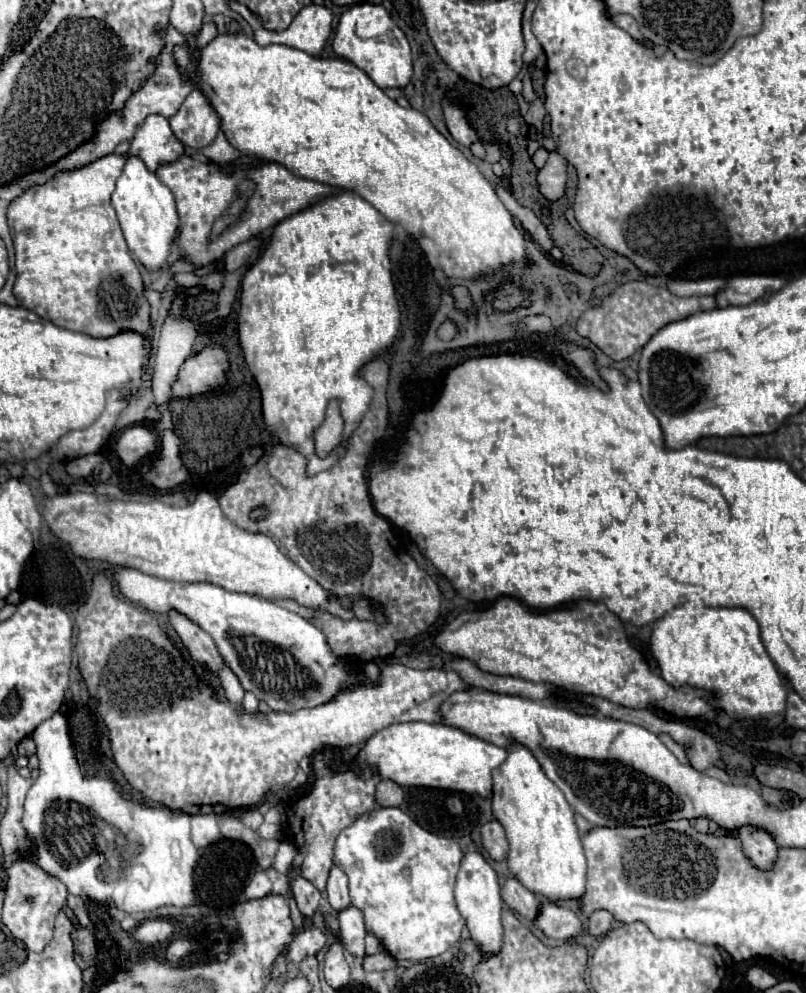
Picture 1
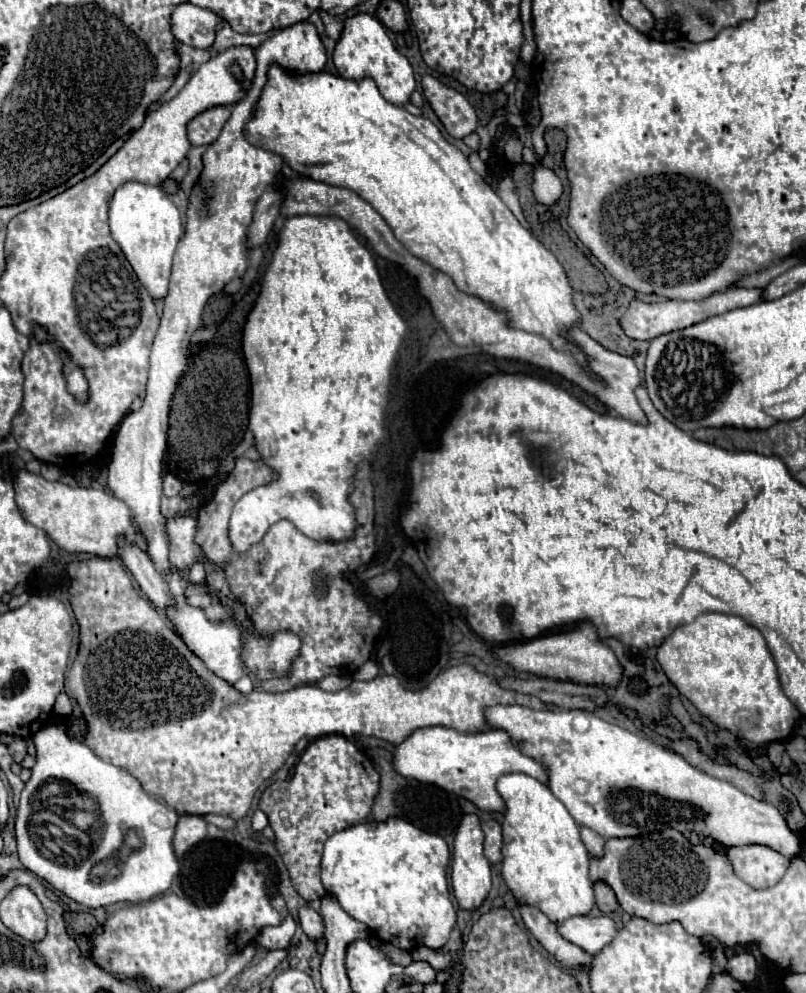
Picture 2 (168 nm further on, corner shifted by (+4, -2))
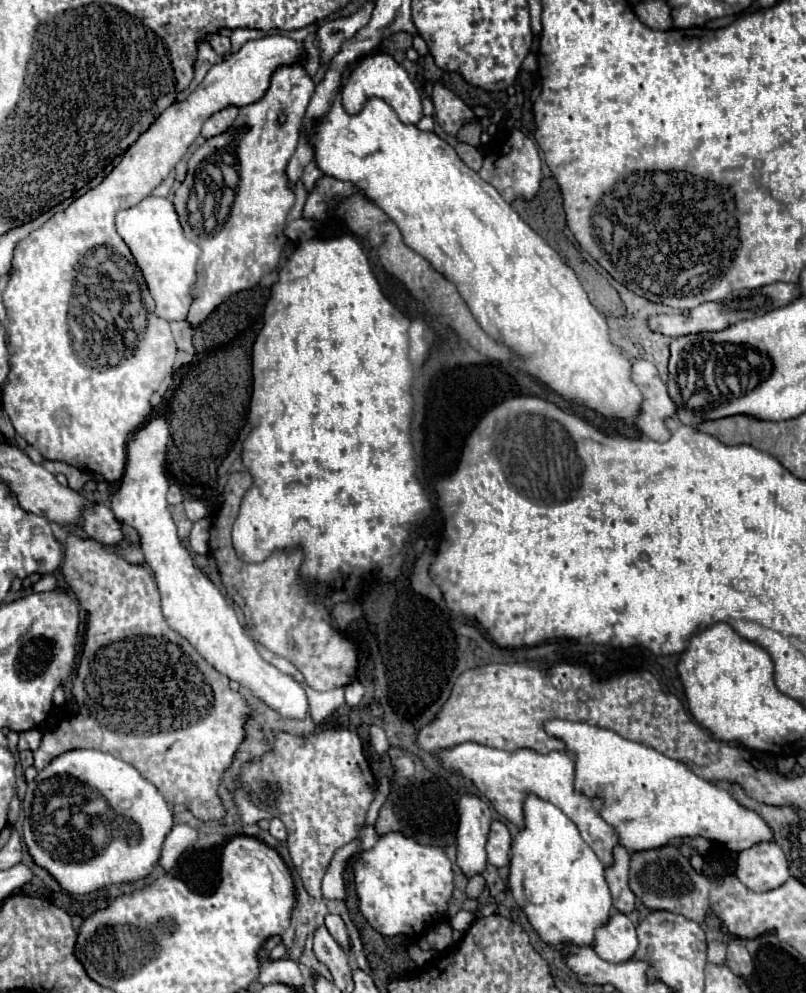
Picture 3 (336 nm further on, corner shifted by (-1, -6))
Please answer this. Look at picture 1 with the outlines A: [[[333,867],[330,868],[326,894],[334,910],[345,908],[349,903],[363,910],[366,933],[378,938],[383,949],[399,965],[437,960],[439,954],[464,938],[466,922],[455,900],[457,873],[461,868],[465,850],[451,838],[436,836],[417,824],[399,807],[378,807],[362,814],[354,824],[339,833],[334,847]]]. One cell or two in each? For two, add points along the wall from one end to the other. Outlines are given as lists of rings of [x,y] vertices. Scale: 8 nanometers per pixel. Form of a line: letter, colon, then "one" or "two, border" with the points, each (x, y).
A: two, border (334, 865), (337, 864), (346, 874), (350, 902)

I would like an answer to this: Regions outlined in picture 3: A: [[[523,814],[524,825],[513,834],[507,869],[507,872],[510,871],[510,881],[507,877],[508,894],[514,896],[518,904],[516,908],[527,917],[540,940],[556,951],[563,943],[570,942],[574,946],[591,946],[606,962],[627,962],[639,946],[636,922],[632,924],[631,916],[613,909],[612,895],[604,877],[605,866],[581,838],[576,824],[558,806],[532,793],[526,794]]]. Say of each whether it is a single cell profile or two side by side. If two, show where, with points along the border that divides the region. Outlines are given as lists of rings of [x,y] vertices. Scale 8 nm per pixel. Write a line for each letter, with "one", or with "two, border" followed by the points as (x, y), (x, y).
A: two, border (613, 909), (607, 920), (594, 931), (591, 946)

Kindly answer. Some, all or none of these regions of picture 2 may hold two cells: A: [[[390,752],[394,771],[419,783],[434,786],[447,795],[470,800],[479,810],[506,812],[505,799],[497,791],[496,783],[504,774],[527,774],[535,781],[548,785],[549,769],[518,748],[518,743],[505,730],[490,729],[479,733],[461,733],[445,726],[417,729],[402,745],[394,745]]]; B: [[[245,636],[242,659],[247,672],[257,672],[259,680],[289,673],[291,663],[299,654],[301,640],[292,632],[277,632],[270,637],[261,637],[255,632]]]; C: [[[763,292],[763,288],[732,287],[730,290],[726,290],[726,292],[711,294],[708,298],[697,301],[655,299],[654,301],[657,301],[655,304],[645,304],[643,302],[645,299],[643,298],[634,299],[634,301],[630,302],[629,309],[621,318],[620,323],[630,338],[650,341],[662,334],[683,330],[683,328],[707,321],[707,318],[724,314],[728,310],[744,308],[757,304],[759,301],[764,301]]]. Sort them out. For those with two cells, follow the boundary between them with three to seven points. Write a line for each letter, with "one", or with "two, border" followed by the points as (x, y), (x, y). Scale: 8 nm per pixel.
A: one
B: one
C: one

